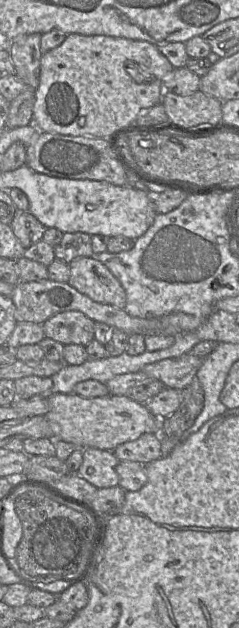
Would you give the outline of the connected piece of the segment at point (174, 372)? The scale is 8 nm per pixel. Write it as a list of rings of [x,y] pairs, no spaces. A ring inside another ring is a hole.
[[[186,353],[177,358],[147,364],[140,371],[159,380],[166,388],[180,391],[191,383],[202,363],[202,357]]]

